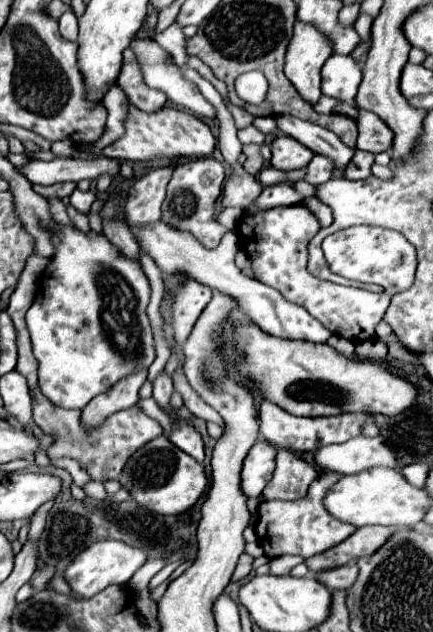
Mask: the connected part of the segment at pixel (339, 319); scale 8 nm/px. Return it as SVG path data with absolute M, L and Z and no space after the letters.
M185 69L187 79L195 81L203 97L215 107L219 121L219 149L225 161L231 165L233 173L223 187L223 207L241 207L243 223L241 223L241 239L243 249L249 253L253 261L255 277L273 289L277 289L287 301L305 307L319 323L323 323L331 333L341 335L345 339L371 339L375 335L375 325L383 319L389 301L393 297L391 291L371 293L357 287L343 287L331 281L321 281L307 271L307 243L321 229L317 217L305 205L289 205L289 207L273 207L273 209L255 209L253 201L259 197L259 181L249 175L241 165L237 165L237 157L241 155L241 143L237 139L237 127L233 123L233 115L225 107L217 89L205 81L195 69Z

